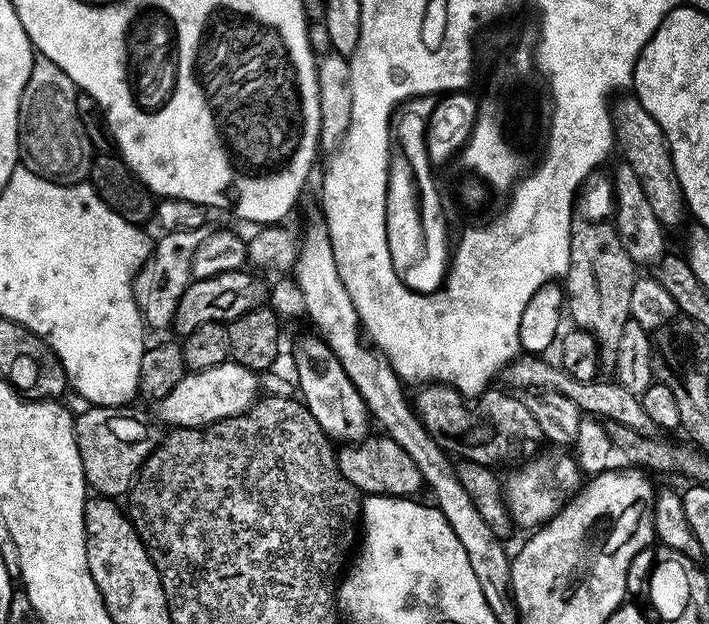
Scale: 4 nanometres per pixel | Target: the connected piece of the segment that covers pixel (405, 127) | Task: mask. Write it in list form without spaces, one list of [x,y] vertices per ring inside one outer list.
[[[402,114],[394,122],[394,140],[398,142],[398,153],[391,155],[389,165],[389,185],[393,189],[401,189],[402,168],[406,176],[405,191],[418,195],[418,207],[420,210],[420,221],[423,224],[424,253],[419,256],[418,262],[402,274],[404,284],[409,289],[418,293],[430,293],[443,285],[450,266],[450,244],[448,248],[448,228],[444,210],[440,202],[440,196],[434,186],[432,178],[432,165],[429,162],[428,151],[425,149],[425,126],[426,120],[410,120],[407,115]]]

